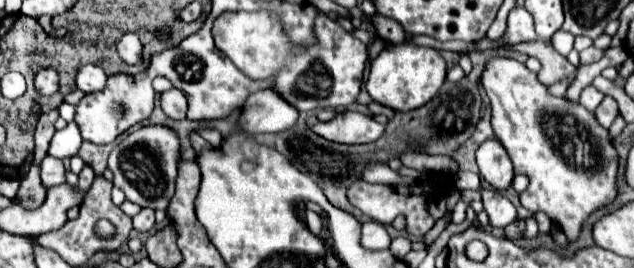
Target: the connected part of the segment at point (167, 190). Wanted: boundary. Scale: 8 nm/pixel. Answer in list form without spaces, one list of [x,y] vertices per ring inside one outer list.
[[[142,126],[128,134],[110,154],[108,168],[114,174],[114,186],[122,188],[126,200],[138,204],[140,208],[164,210],[174,194],[176,162],[180,158],[180,140],[172,128],[166,126]]]

